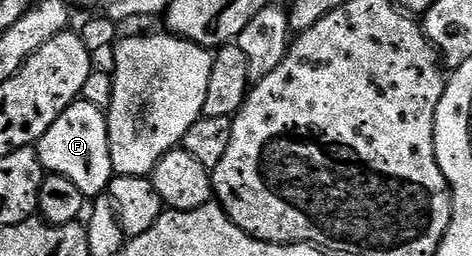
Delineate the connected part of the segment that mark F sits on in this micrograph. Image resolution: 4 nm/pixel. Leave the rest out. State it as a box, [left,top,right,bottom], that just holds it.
[37,98,115,198]

